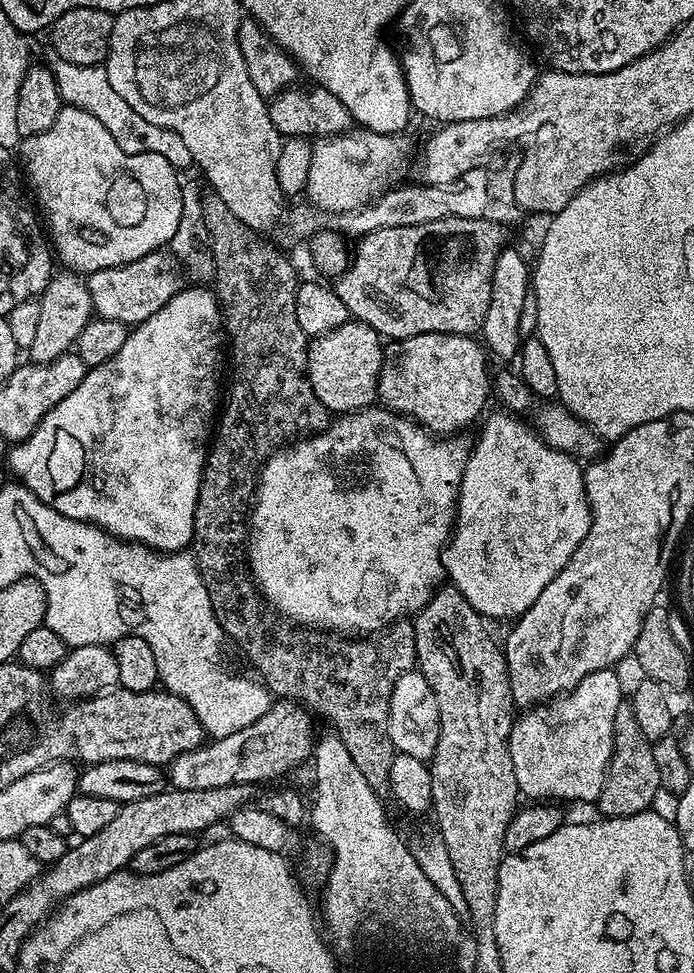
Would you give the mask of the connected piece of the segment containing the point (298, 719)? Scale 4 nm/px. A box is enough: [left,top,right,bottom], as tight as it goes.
[166,699,314,790]

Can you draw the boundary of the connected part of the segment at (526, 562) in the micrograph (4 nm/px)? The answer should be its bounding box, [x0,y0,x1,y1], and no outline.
[444,411,592,622]

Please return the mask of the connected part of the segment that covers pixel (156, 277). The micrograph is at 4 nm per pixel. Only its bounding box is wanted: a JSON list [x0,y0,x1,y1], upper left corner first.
[87,250,182,326]

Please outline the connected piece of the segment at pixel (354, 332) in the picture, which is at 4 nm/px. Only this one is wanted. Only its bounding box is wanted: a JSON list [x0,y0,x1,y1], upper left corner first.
[308,318,384,414]

